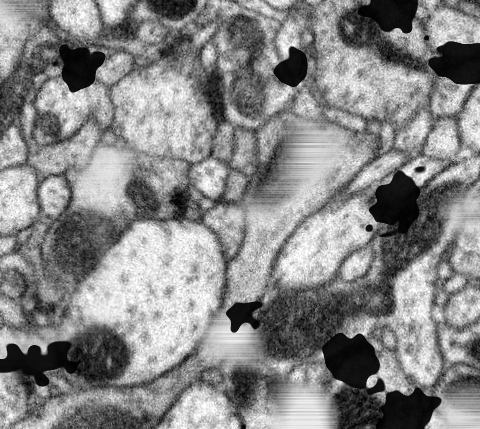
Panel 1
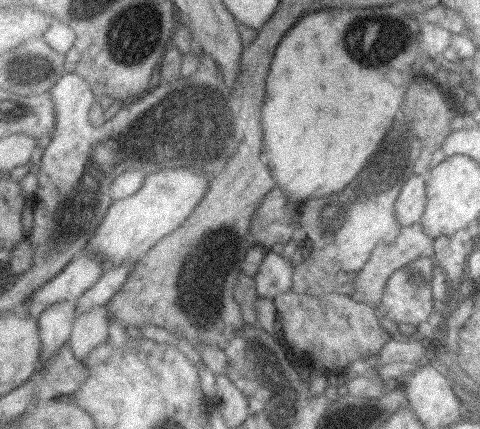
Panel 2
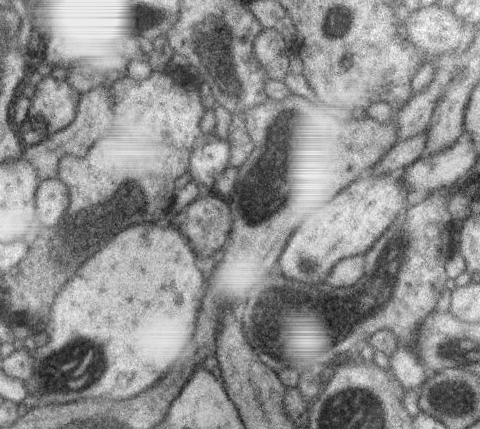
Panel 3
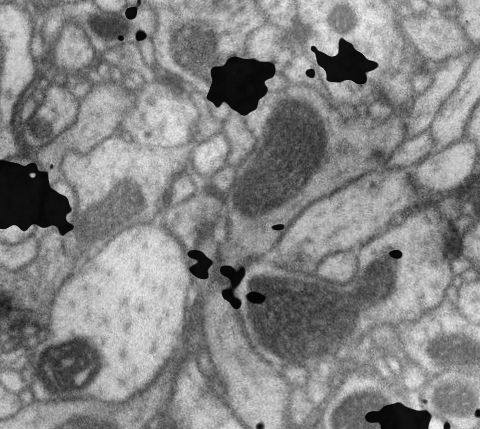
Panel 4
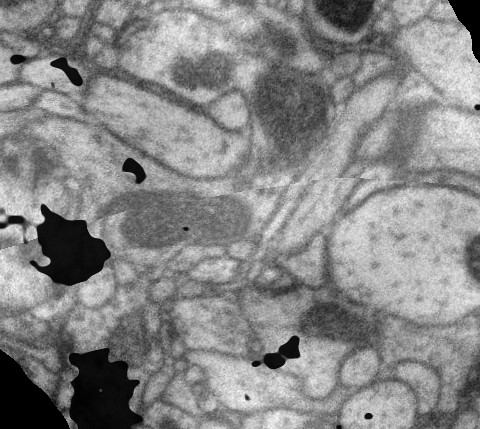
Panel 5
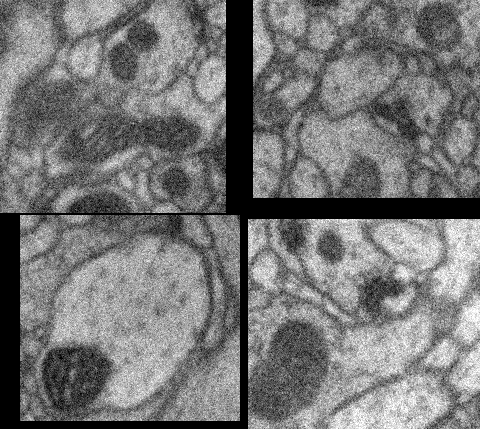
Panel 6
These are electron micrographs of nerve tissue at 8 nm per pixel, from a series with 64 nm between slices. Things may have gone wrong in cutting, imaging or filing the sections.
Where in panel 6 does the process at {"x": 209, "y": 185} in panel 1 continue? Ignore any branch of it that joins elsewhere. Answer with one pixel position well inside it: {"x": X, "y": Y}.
{"x": 459, "y": 144}

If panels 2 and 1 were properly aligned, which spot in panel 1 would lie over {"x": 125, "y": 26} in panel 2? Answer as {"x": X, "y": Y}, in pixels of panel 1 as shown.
{"x": 363, "y": 426}

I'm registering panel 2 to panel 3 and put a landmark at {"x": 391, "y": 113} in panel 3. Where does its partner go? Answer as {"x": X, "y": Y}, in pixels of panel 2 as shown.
{"x": 110, "y": 342}

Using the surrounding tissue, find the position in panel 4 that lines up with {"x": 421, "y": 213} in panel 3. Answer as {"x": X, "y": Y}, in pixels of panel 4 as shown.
{"x": 419, "y": 215}

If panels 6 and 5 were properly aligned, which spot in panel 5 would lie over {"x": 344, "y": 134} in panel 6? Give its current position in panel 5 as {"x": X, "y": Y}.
{"x": 294, "y": 363}

